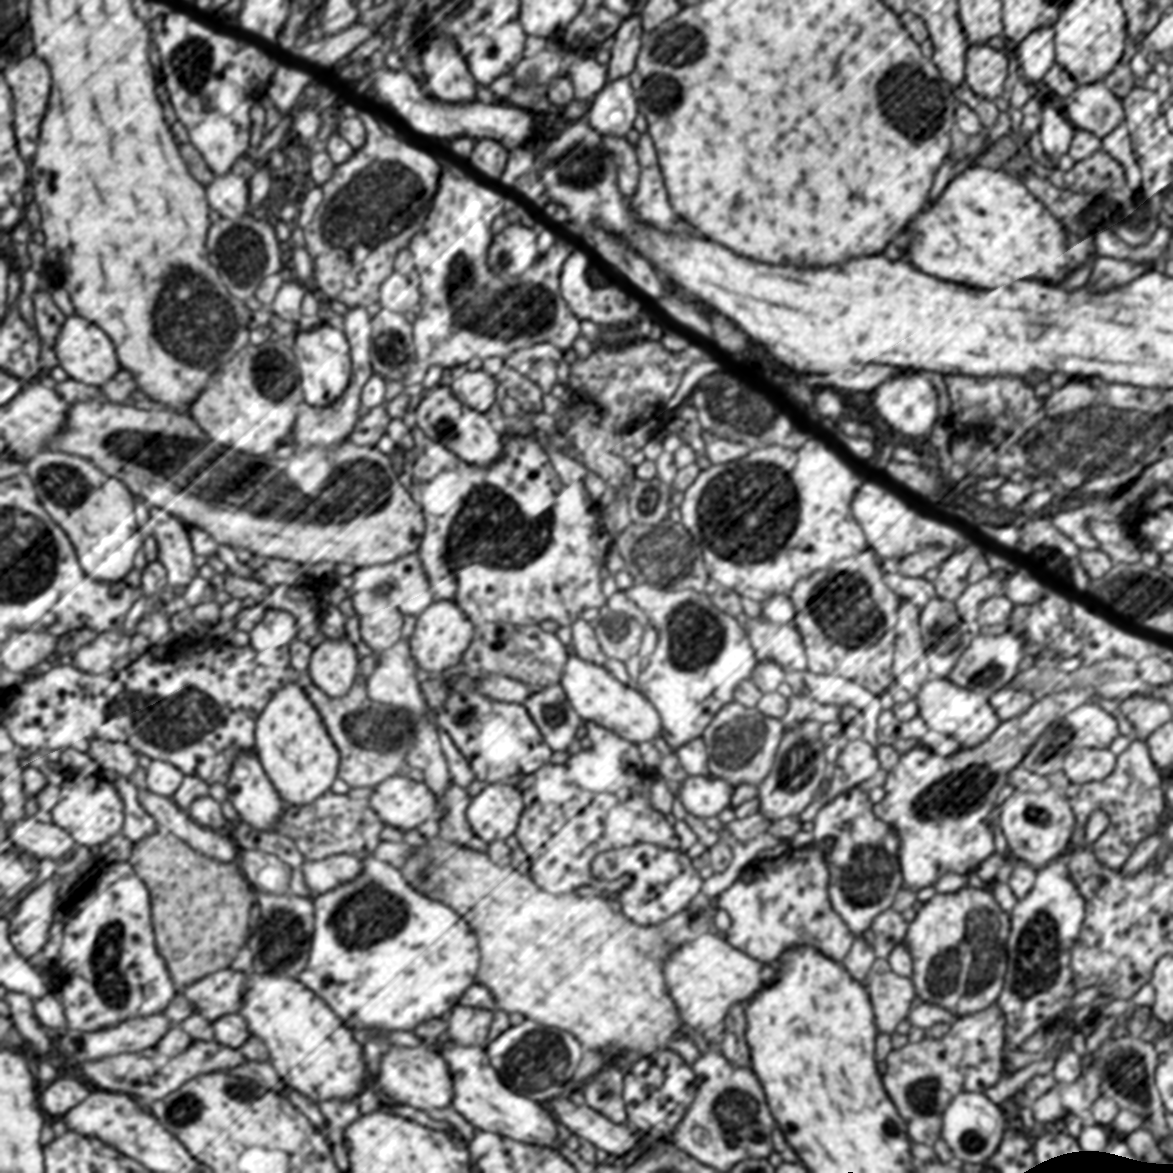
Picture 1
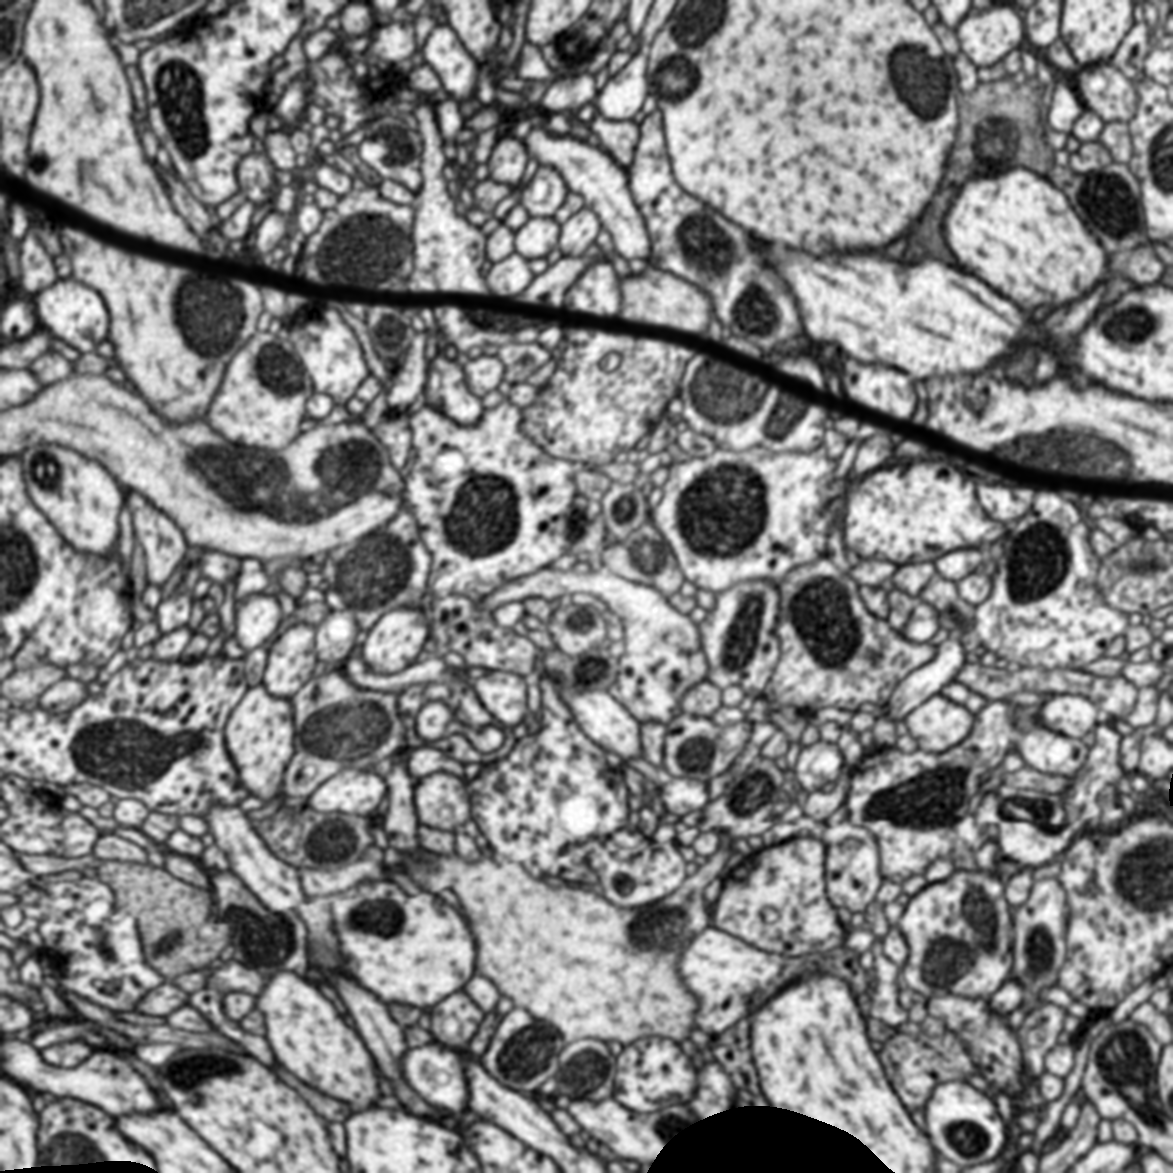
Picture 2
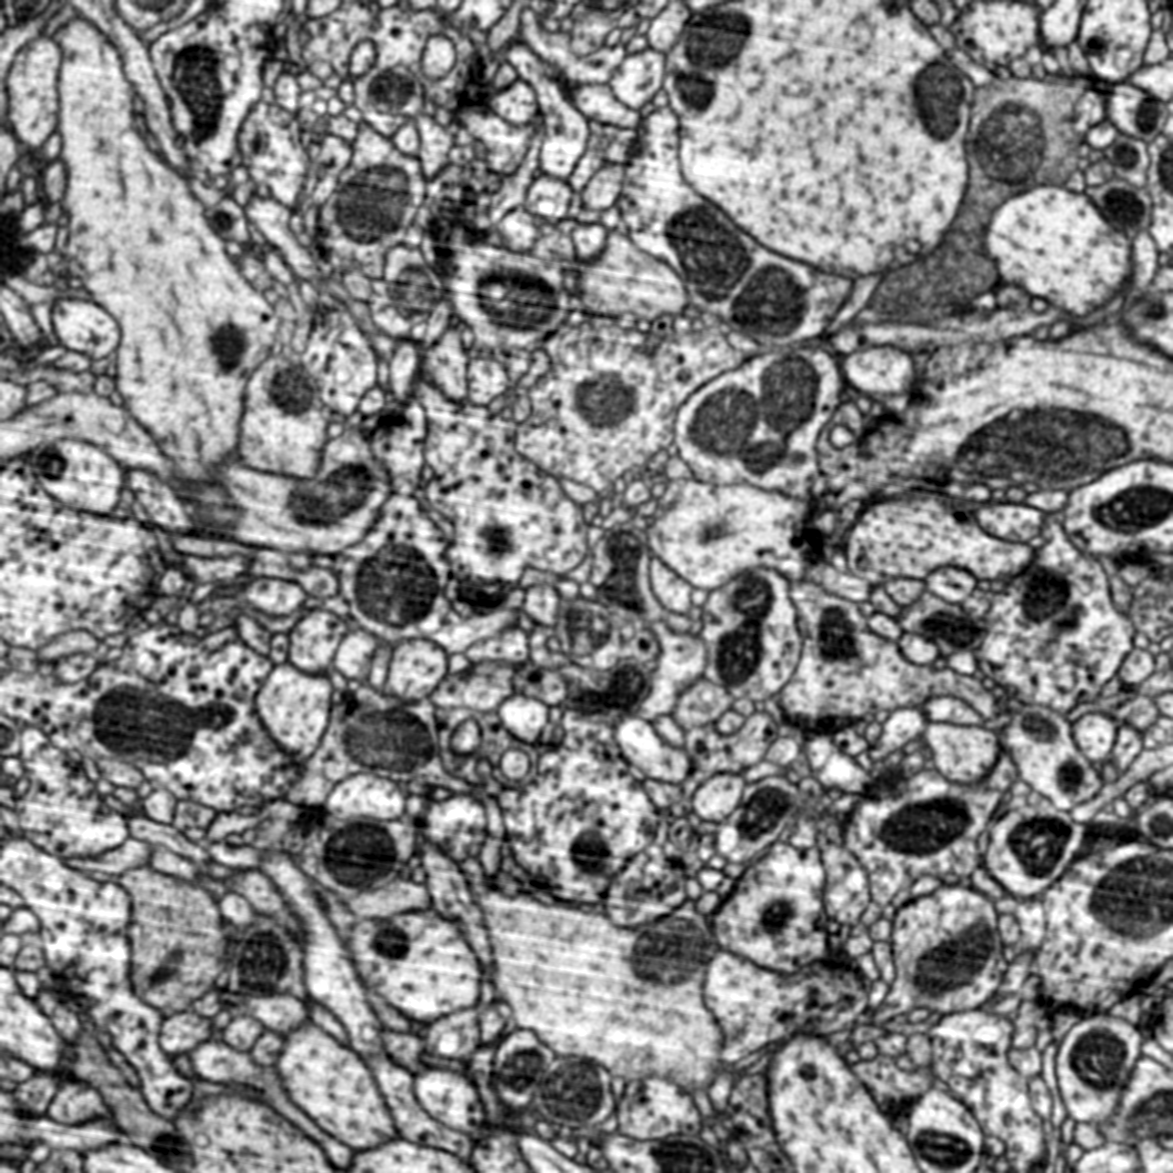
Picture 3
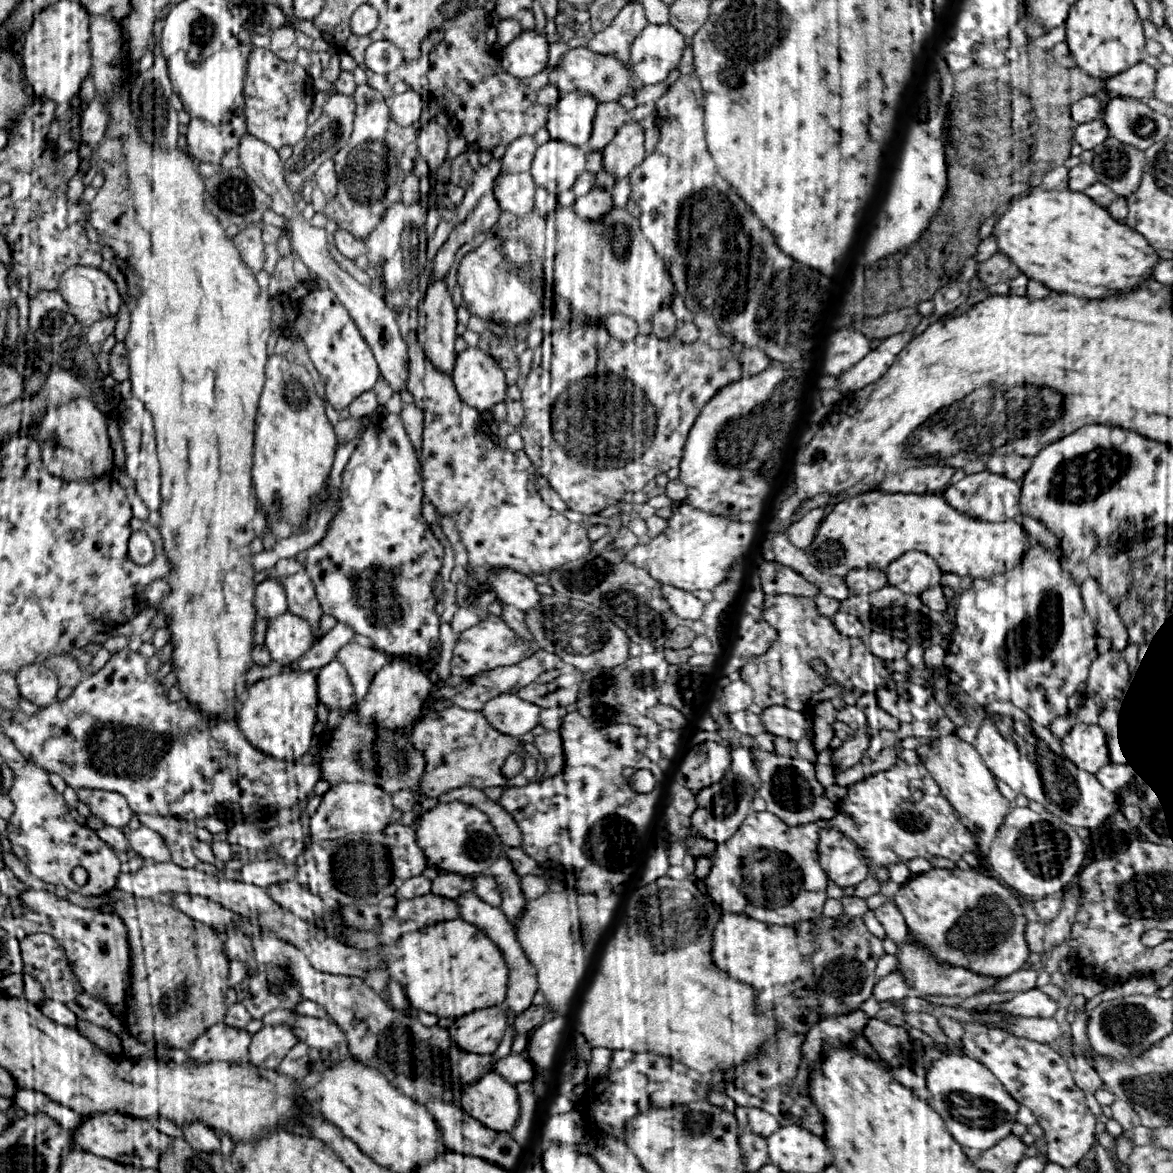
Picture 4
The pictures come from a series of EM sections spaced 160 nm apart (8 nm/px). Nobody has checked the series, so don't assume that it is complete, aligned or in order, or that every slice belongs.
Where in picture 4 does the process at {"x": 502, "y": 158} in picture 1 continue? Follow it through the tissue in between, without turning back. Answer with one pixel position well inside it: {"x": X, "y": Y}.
{"x": 527, "y": 54}

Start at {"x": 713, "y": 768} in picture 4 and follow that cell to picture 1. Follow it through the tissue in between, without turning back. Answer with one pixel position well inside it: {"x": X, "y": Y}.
{"x": 703, "y": 796}

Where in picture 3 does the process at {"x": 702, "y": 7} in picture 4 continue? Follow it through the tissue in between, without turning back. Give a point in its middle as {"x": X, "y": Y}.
{"x": 663, "y": 32}

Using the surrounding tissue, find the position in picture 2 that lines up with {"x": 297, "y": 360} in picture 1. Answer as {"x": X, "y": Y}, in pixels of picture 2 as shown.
{"x": 298, "y": 348}

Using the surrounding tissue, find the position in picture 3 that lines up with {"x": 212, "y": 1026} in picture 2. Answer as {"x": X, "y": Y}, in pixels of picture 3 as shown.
{"x": 208, "y": 1061}

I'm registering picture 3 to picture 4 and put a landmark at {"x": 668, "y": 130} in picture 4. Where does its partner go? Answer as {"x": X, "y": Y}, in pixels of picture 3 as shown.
{"x": 652, "y": 152}

